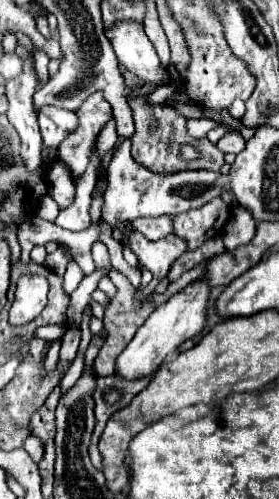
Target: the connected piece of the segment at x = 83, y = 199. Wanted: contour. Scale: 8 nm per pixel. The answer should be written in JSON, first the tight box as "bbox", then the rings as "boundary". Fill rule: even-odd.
{"bbox":[56,149,98,231],"boundary":[[[96,149],[92,151],[92,163],[86,169],[86,173],[82,175],[80,185],[76,185],[76,199],[74,203],[60,211],[56,225],[64,227],[68,231],[82,231],[90,225],[90,215],[88,215],[88,207],[90,207],[90,195],[94,191],[96,185],[96,165],[98,165],[98,157],[96,157]]]}

